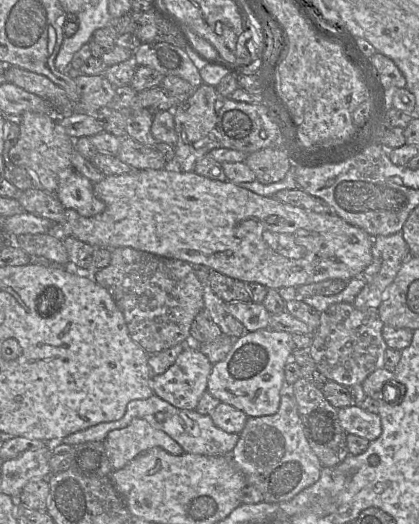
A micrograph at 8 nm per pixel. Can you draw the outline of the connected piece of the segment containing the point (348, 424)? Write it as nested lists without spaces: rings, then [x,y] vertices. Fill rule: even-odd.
[[[353,404],[338,409],[341,427],[347,434],[353,434],[367,439],[369,442],[377,439],[382,433],[381,419],[378,413],[364,410]]]

